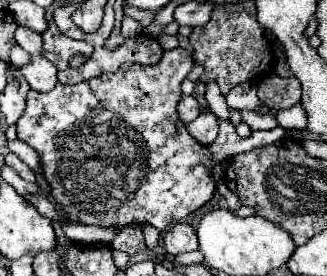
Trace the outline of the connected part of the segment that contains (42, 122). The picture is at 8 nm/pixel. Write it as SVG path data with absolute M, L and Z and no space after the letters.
M176 47L172 51L164 51L162 59L156 65L126 63L116 73L106 73L106 75L100 75L100 77L94 77L94 79L88 79L88 81L82 81L82 83L76 83L76 85L62 85L62 83L58 83L48 93L38 93L38 91L30 91L28 93L28 101L26 101L24 115L16 123L16 127L18 127L18 139L22 139L24 143L28 143L40 155L40 167L44 171L44 177L46 177L48 185L50 185L50 195L60 205L66 221L70 221L70 223L78 221L78 223L84 223L84 225L96 225L96 227L104 227L104 229L108 229L108 227L126 227L126 225L152 225L160 233L164 233L164 231L168 231L168 227L172 227L176 223L182 223L190 213L194 213L196 209L200 209L202 205L206 205L214 197L214 189L216 189L216 183L214 183L214 177L212 177L214 165L222 163L224 157L232 157L236 153L246 153L246 151L252 151L252 149L270 145L270 143L274 143L274 141L278 141L278 139L284 137L286 131L280 125L274 127L274 129L270 129L270 131L252 133L250 137L240 137L230 121L219 120L218 136L214 139L214 143L202 145L202 143L194 141L190 137L186 125L178 119L178 111L176 111L176 105L182 99L180 85L188 77L188 73L192 71L192 67L194 67L192 53L186 51L186 49L182 49L182 47Z

